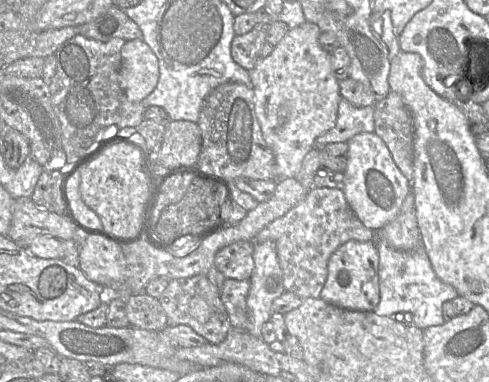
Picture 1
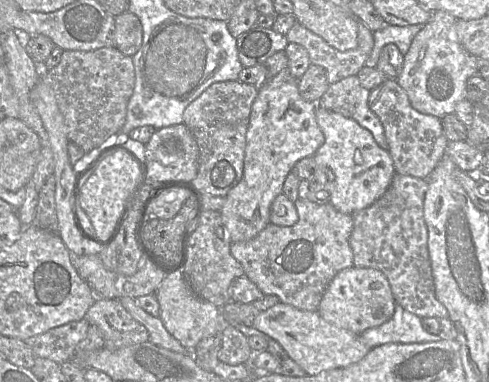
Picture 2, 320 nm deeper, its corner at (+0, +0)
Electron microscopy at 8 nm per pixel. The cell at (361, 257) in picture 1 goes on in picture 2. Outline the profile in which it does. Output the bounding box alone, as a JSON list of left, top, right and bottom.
[318,267,396,335]

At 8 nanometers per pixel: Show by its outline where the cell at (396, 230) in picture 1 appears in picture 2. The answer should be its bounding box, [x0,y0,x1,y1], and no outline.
[350,173,448,318]

